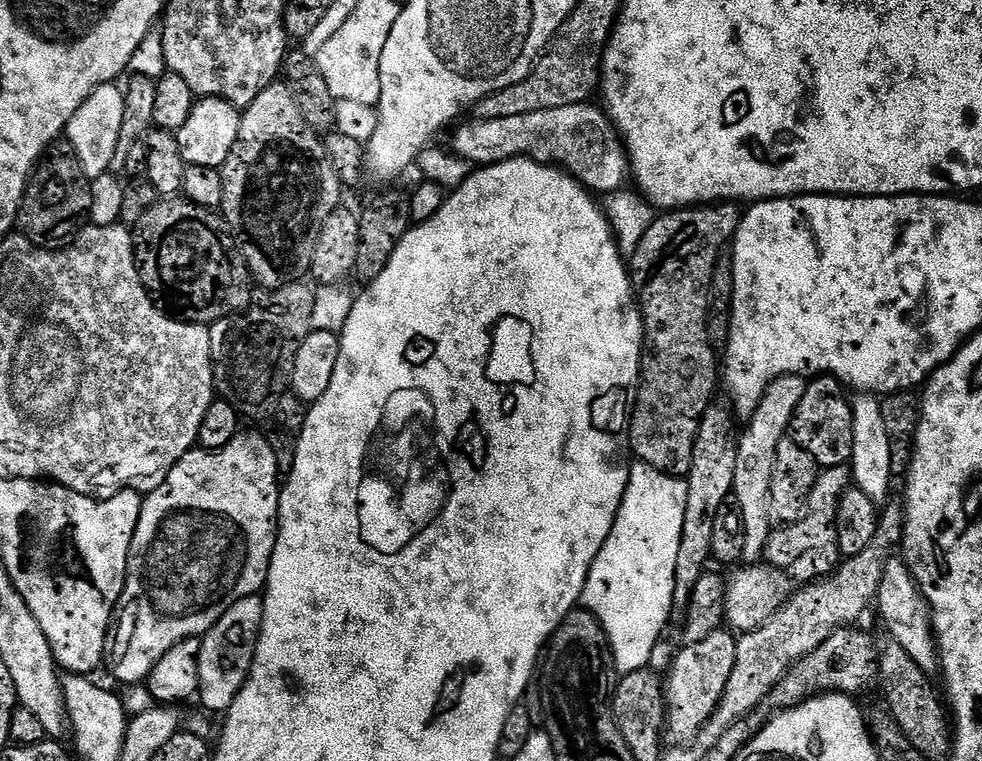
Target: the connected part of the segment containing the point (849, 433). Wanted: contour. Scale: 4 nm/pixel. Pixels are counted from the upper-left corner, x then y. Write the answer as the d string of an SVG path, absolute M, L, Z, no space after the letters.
M817 375L807 381L802 402L796 404L796 412L792 415L790 439L802 446L816 460L821 469L842 468L852 459L854 446L854 422L852 421L852 405L849 397L844 397L845 385L834 376Z

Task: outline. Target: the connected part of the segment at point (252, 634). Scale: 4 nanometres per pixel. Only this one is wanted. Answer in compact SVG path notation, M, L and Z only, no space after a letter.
M256 594L247 596L231 604L218 618L216 625L205 632L200 640L200 667L203 671L200 673L198 700L210 711L227 713L234 698L240 693L240 688L248 680L263 617L263 599Z

